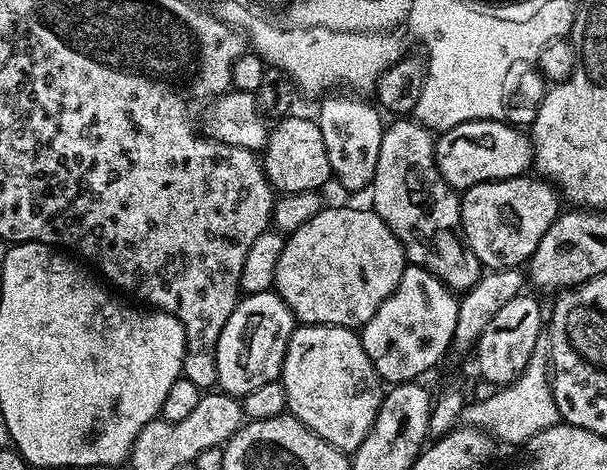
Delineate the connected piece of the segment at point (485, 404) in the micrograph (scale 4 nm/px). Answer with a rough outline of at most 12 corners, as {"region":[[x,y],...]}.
{"region":[[539,344],[516,381],[461,421],[521,447],[559,425],[549,349]]}

